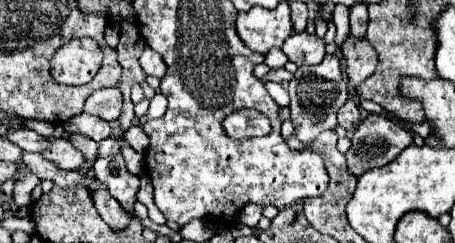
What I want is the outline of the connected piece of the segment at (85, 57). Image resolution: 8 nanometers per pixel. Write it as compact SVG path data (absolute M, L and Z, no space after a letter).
M81 38L59 48L53 58L53 78L61 84L87 84L99 70L103 54L95 40Z

